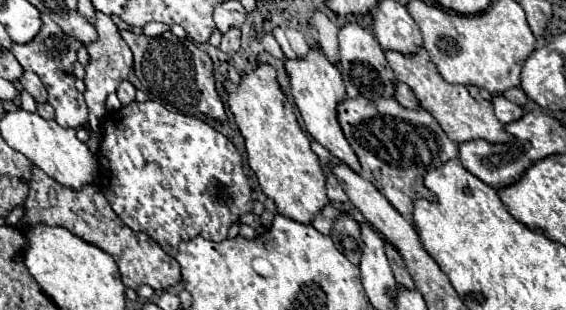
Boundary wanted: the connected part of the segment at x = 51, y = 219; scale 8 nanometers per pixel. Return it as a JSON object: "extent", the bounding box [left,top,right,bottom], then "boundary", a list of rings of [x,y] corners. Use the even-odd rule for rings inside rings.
{"extent":[21,167,181,291],"boundary":[[[33,167],[29,195],[27,195],[23,209],[25,209],[25,217],[21,219],[23,227],[29,227],[29,225],[65,227],[73,235],[81,237],[83,241],[109,253],[115,259],[115,263],[119,265],[125,287],[139,289],[141,285],[149,285],[155,291],[165,291],[167,287],[177,285],[181,281],[179,263],[171,255],[167,255],[147,233],[131,231],[117,217],[117,213],[111,209],[105,195],[95,185],[87,185],[81,189],[81,193],[75,193],[75,191],[59,185],[49,175],[45,175],[39,167]]]}

